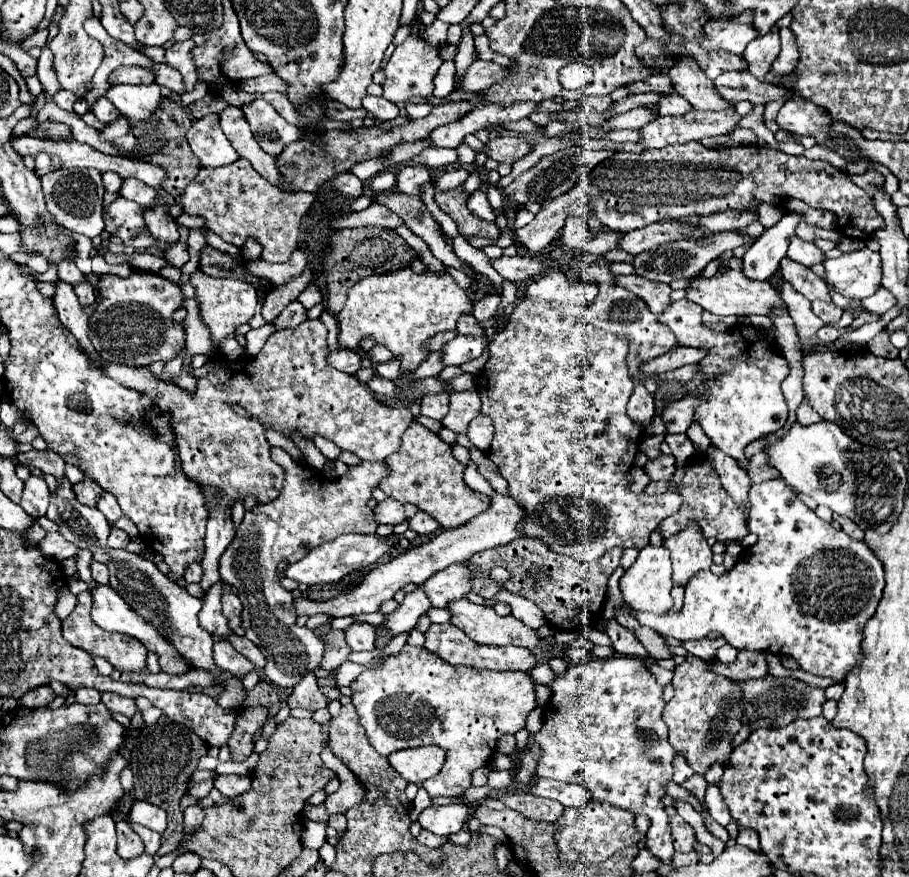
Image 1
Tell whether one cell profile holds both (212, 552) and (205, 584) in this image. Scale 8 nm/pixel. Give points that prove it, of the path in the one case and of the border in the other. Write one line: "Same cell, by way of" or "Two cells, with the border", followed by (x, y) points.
Same cell, by way of (209, 568)

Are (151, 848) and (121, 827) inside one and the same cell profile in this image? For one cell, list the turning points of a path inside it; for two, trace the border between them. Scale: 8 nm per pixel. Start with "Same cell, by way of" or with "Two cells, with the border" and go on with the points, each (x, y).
Two cells, with the border (132, 825), (134, 832), (136, 832), (136, 834), (138, 834), (138, 836), (140, 836), (140, 838), (142, 839), (144, 845), (144, 853)

